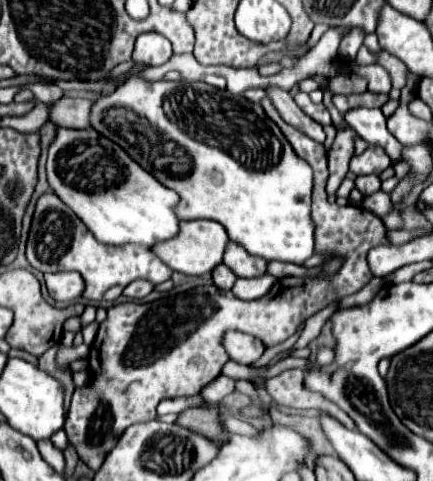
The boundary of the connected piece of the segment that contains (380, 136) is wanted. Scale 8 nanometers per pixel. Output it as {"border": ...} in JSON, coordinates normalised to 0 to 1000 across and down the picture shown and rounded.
{"border":[[[811,225],[806,233],[797,233],[797,254],[806,258],[806,266],[815,266],[843,295],[852,299],[875,299],[912,337],[921,337],[921,308],[926,295],[898,279],[894,262],[889,262],[889,241],[880,233],[880,225]]]}

